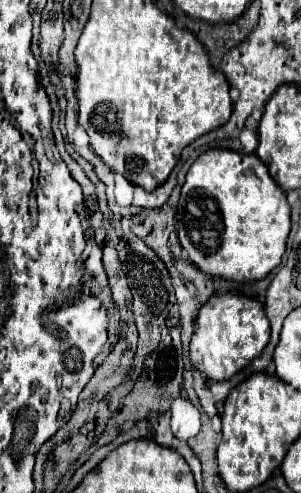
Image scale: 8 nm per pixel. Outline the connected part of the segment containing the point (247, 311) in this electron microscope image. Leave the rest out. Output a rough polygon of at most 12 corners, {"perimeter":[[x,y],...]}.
{"perimeter":[[212,295],[196,317],[190,361],[230,379],[270,339],[262,303]]}

